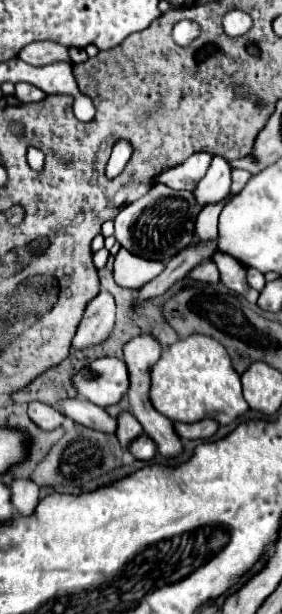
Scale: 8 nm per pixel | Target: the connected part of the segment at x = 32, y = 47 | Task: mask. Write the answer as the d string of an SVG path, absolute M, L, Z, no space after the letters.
M55 42L29 44L19 52L19 58L33 66L43 66L43 64L47 66L49 62L71 62L67 48Z

